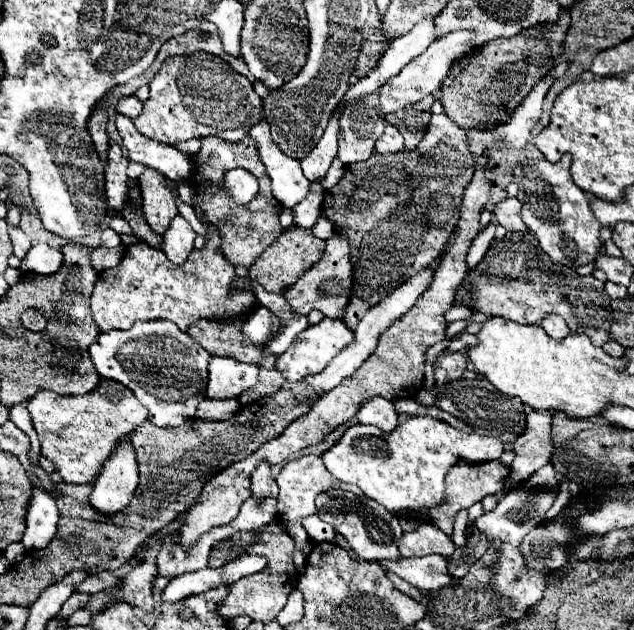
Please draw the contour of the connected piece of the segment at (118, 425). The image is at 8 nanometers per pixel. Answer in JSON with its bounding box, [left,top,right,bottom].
[27,379,149,483]

